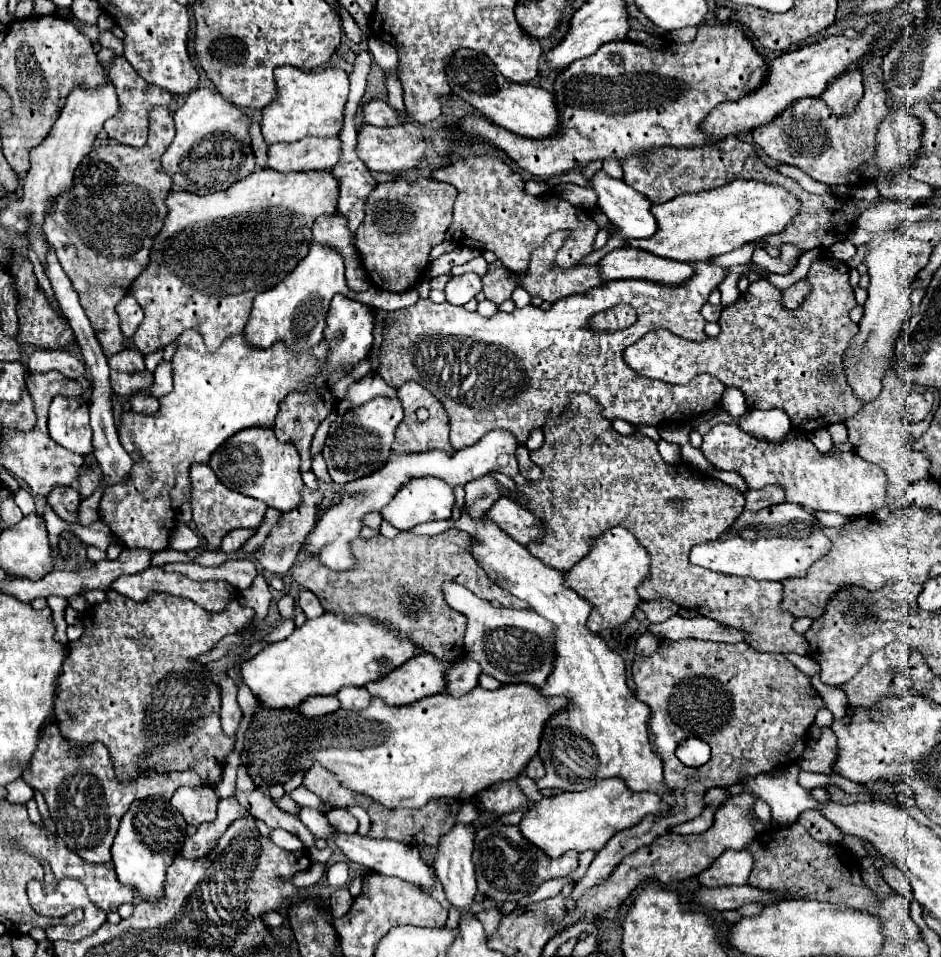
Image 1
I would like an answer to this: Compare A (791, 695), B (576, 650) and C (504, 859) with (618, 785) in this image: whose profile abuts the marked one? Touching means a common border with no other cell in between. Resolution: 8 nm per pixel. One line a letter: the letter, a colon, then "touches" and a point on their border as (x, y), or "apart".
A: touches (638, 822)
B: touches (614, 777)
C: touches (541, 849)

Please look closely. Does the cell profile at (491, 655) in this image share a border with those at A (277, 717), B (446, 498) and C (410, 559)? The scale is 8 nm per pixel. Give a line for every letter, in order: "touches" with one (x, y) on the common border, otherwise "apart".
A: touches (521, 682)
B: apart
C: touches (460, 612)

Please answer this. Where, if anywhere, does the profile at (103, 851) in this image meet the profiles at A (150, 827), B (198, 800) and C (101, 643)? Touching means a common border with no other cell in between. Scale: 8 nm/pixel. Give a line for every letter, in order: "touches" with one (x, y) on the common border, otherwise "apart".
A: touches (125, 813)
B: touches (182, 786)
C: touches (112, 762)

